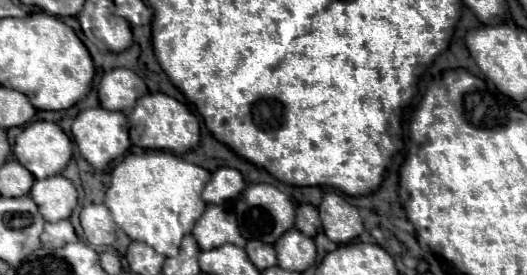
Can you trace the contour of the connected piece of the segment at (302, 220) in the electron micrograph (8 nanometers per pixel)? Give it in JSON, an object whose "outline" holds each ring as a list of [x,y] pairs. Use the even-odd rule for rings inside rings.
{"outline":[[[298,205],[296,207],[296,229],[304,231],[304,235],[316,235],[320,229],[320,219],[318,219],[318,209],[314,205]]]}

